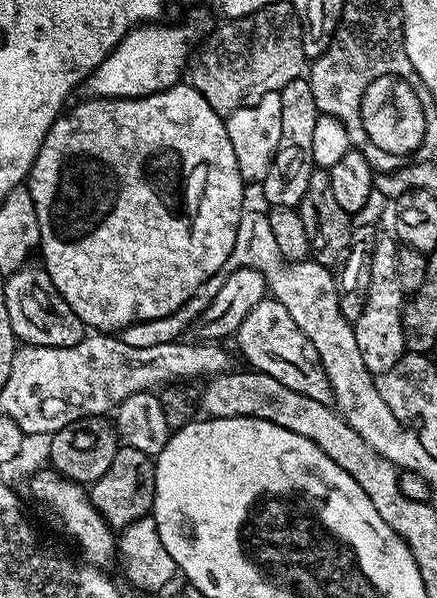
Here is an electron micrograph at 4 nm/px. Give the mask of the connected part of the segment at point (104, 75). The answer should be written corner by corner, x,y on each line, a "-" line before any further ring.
140,24
128,30
117,48
87,79
86,89
91,89
96,98
144,98
176,85
188,69
195,30
191,26
159,25
163,24

